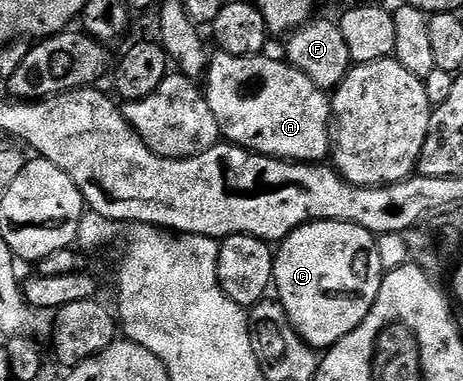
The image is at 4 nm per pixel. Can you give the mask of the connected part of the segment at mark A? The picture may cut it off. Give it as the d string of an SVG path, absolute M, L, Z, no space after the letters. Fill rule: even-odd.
M217 53L210 58L208 68L203 76L203 94L207 105L211 105L211 113L215 113L215 121L219 121L219 129L222 136L228 142L235 144L237 147L246 147L248 151L254 151L257 155L270 155L273 159L292 159L295 163L321 163L328 160L331 155L331 99L326 92L311 81L299 69L295 69L288 61L282 61L280 58L268 59L268 54L262 53L252 55L251 57L235 57L224 53Z

